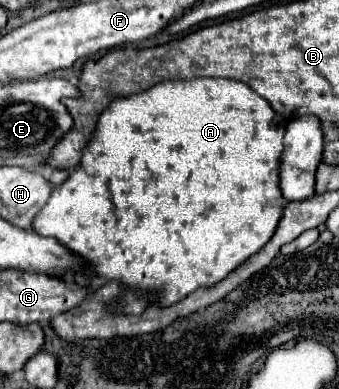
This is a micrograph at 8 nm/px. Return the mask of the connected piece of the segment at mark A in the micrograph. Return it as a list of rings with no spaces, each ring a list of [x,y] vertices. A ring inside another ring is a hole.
[[[174,79],[174,81],[160,81],[148,91],[142,91],[138,95],[118,97],[114,99],[98,117],[96,129],[86,143],[78,169],[70,171],[68,179],[56,187],[46,203],[42,207],[42,213],[34,217],[32,229],[42,237],[54,237],[64,245],[68,251],[78,253],[82,261],[86,261],[86,269],[82,275],[86,279],[102,277],[106,281],[120,281],[124,285],[124,295],[116,303],[116,307],[110,307],[112,313],[124,313],[124,315],[140,315],[150,303],[158,305],[172,305],[182,301],[186,295],[190,295],[198,287],[210,287],[216,281],[222,281],[232,269],[236,269],[246,257],[254,255],[272,235],[274,227],[278,227],[278,221],[282,217],[282,205],[280,205],[280,187],[278,187],[278,167],[280,167],[280,155],[282,155],[282,137],[286,129],[286,119],[282,119],[278,113],[272,111],[266,99],[258,97],[248,85],[234,81],[234,79]],[[136,291],[146,293],[158,293],[158,299],[150,299],[148,295],[136,295]]]

